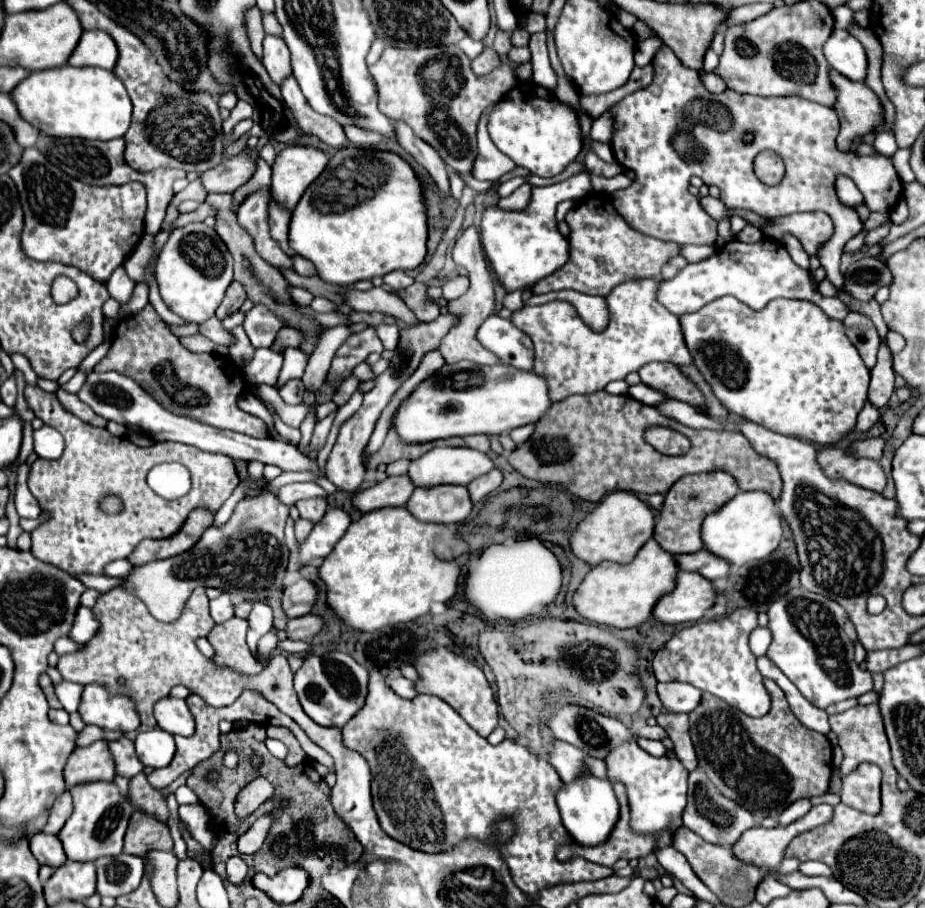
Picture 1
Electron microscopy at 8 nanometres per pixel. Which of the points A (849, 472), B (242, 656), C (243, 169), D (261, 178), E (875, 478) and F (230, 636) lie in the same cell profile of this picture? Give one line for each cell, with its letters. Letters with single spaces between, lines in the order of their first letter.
A E
B F
C
D

